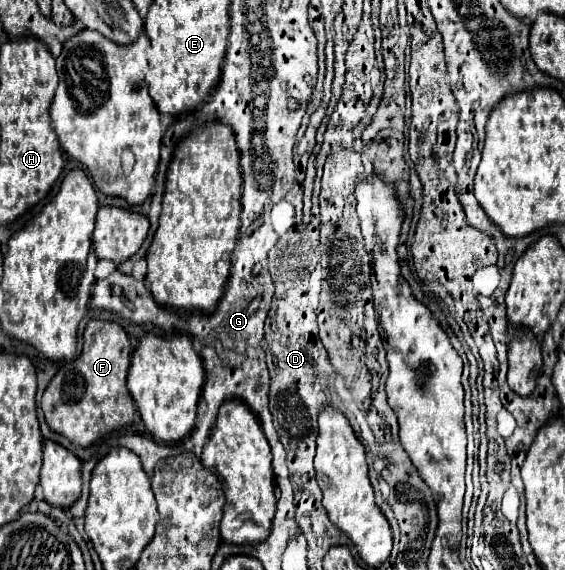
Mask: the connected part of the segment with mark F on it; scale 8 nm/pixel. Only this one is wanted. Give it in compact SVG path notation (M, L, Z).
M89 321L83 333L83 351L73 369L57 371L43 393L41 409L47 425L75 445L87 447L101 435L133 423L135 403L125 385L131 353L133 345L119 323Z

